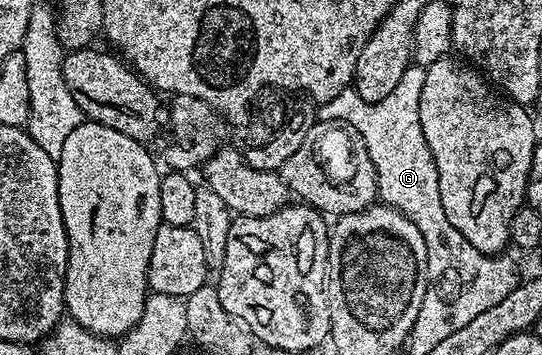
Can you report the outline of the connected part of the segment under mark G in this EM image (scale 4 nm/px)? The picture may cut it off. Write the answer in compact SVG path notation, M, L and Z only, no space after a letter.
M411 65L407 67L404 77L400 77L400 85L396 85L396 89L392 89L392 93L378 103L362 107L357 91L347 89L326 104L330 106L330 111L346 111L346 115L350 115L350 124L364 137L374 167L378 170L381 198L399 211L405 211L420 229L428 249L426 291L436 293L438 297L438 293L444 295L456 281L456 261L460 261L460 255L476 255L482 251L473 247L458 232L456 225L448 221L448 213L444 213L444 205L440 201L436 161L420 123L420 89L424 89L425 76L425 66Z

